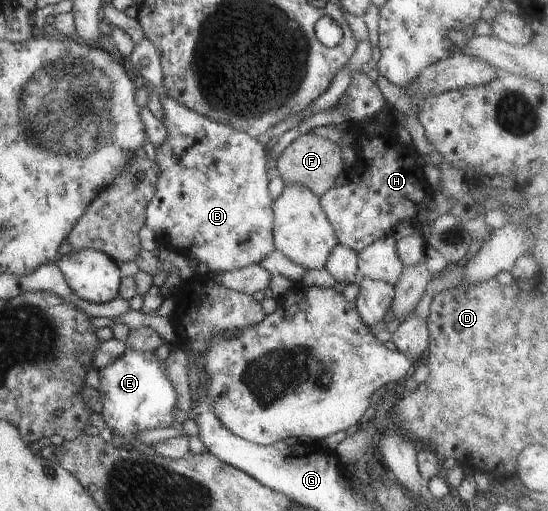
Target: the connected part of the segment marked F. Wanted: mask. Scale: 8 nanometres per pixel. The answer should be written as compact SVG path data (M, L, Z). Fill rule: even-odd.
M310 132L297 136L276 158L275 168L279 172L281 182L284 186L297 183L305 185L320 197L328 188L333 187L335 178L343 173L343 160L339 148L337 143Z

